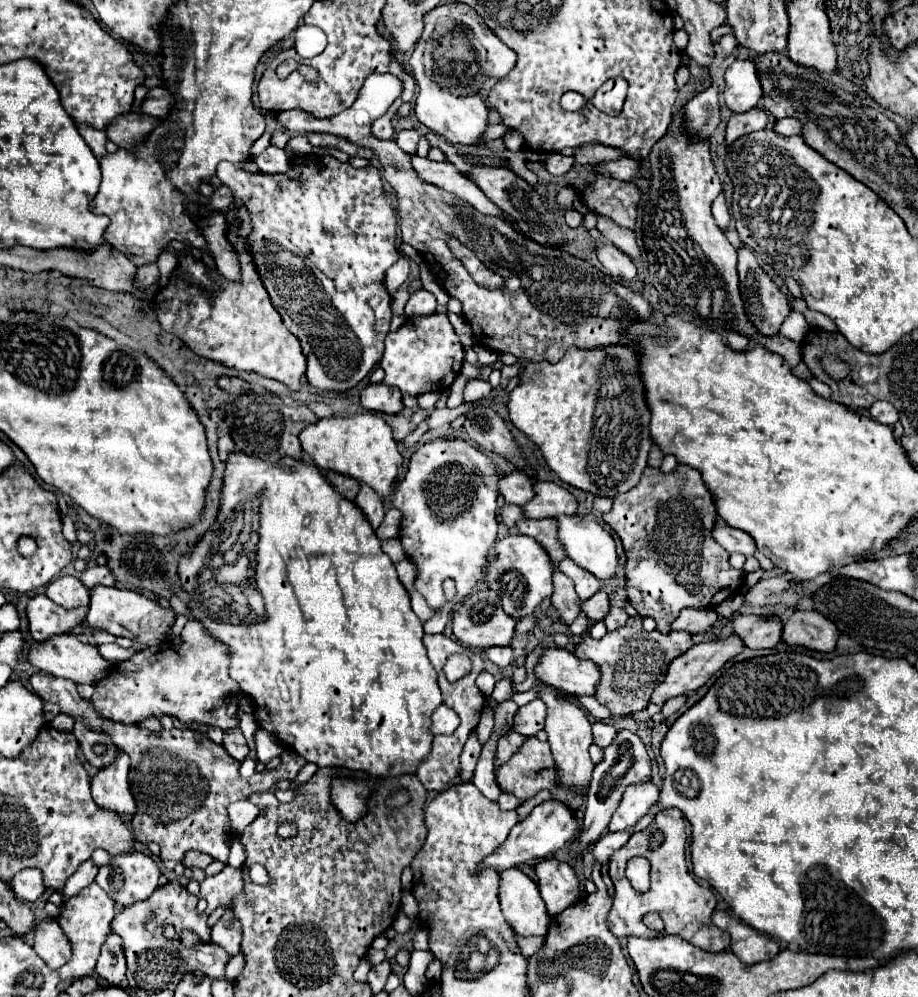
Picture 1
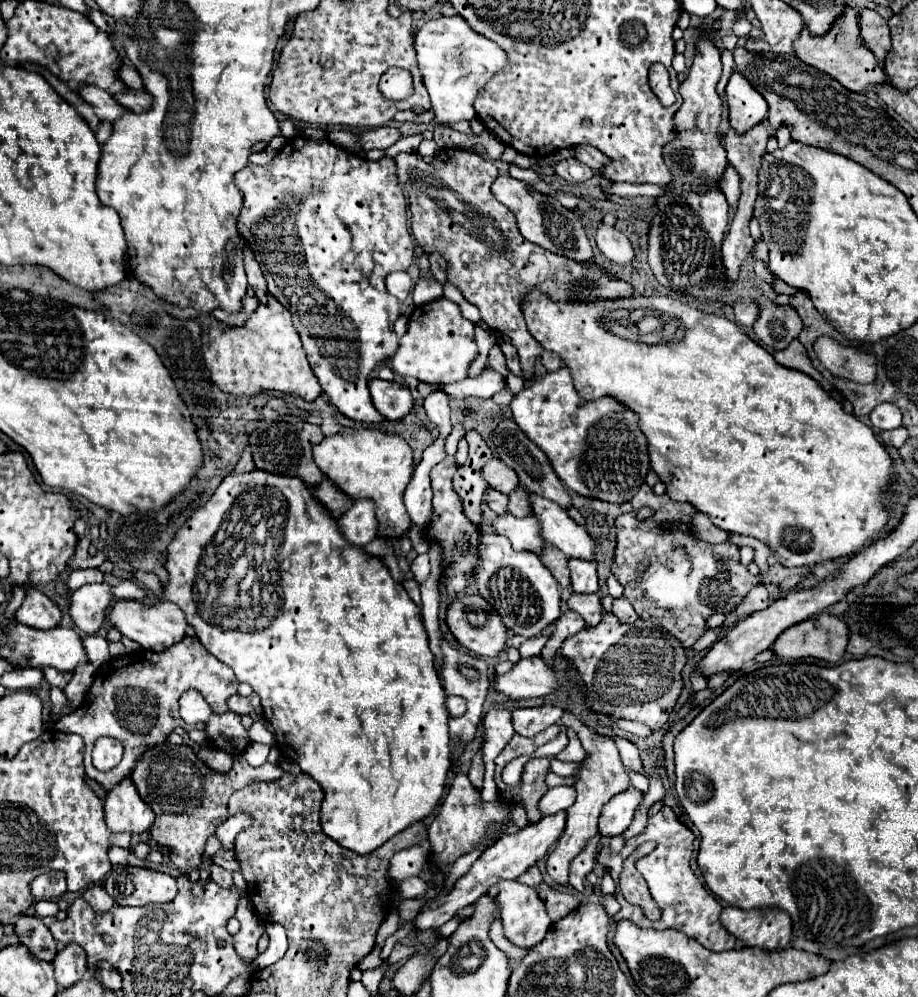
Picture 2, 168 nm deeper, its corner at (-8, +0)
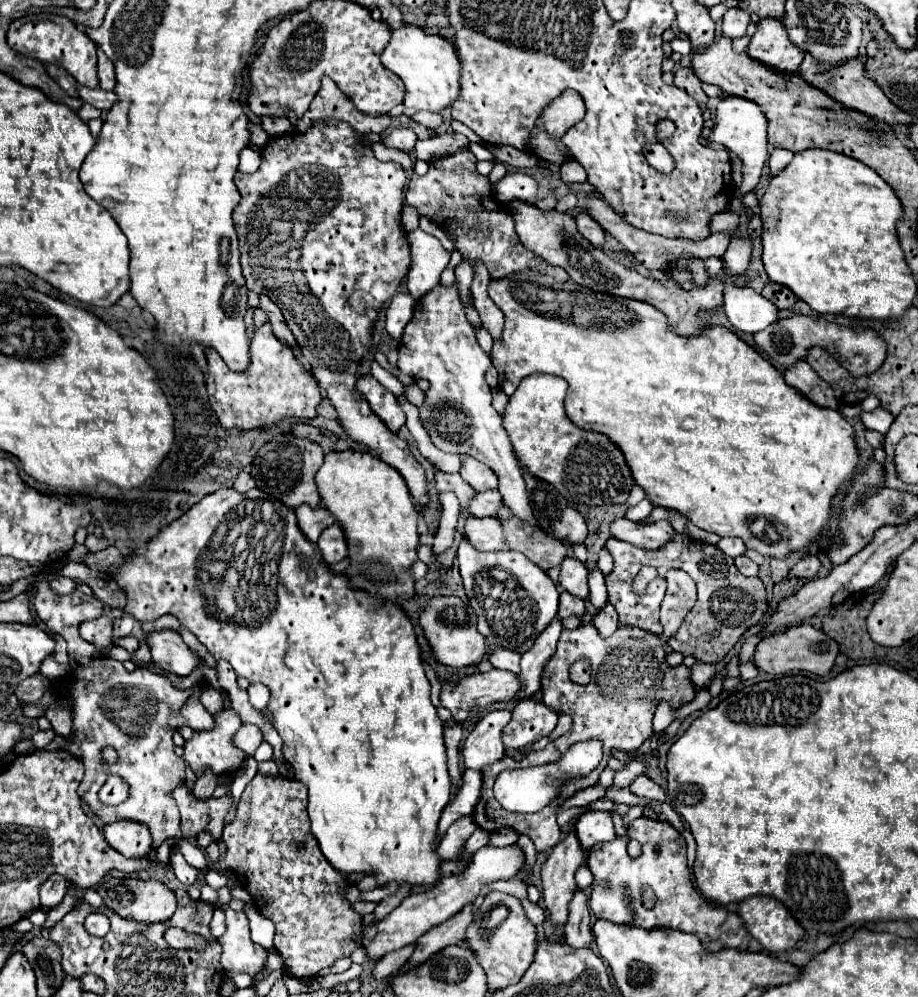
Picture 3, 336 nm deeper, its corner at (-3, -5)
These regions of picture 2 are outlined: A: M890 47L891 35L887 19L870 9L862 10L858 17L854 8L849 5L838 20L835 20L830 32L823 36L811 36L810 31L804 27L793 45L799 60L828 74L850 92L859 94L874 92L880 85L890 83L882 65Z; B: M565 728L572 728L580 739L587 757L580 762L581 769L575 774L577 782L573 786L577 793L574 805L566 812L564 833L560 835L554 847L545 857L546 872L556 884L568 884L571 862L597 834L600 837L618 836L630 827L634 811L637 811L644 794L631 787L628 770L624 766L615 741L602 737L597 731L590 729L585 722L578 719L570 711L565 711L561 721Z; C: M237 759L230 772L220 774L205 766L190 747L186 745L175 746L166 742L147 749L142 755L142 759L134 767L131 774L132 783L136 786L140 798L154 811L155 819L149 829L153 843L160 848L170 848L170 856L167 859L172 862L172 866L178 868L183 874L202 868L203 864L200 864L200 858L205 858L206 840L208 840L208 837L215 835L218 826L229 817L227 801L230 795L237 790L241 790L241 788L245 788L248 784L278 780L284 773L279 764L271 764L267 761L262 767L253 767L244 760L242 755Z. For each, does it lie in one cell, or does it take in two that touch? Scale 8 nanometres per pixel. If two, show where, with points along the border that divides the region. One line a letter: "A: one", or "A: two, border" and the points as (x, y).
A: two, border (859, 17), (860, 35), (865, 45), (881, 64)
B: two, border (630, 787), (614, 795), (601, 808), (597, 818), (597, 831), (599, 833)
C: one

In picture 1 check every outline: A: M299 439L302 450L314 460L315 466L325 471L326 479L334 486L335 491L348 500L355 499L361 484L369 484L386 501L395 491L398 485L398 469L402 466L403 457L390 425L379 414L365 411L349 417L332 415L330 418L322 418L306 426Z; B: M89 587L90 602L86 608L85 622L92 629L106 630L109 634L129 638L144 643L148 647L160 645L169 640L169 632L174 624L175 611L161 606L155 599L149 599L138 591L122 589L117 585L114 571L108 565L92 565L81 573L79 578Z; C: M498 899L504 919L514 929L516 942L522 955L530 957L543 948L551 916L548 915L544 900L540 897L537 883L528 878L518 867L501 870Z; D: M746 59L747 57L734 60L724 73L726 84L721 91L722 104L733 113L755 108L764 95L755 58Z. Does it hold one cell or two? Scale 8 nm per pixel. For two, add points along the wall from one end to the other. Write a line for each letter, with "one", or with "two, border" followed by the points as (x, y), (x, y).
A: two, border (325, 471), (338, 471), (341, 474), (347, 474), (356, 478), (361, 483)
B: two, border (116, 586), (98, 583), (89, 587)
C: two, border (517, 935), (541, 935), (544, 937)
D: one

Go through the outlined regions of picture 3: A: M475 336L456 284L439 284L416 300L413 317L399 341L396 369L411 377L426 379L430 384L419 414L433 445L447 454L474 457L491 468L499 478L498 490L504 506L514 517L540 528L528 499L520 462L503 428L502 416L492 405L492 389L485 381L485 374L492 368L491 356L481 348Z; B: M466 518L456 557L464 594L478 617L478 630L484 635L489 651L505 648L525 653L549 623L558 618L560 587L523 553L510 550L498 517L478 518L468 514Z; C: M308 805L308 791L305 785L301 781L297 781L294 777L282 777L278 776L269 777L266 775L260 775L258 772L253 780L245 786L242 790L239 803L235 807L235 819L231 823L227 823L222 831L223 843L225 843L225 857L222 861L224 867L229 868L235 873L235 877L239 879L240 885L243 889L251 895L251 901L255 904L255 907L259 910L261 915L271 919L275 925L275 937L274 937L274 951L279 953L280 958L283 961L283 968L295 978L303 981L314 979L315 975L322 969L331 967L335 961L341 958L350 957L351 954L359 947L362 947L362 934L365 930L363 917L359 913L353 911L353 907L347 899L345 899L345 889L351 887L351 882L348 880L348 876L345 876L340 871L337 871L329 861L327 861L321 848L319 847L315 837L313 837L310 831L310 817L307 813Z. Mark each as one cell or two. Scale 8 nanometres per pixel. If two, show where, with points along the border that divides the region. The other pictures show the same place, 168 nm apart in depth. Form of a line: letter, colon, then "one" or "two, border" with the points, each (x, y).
A: one
B: two, border (463, 536), (476, 548), (484, 551), (509, 550)
C: one

